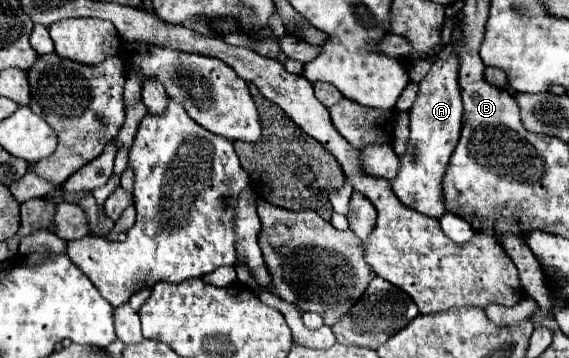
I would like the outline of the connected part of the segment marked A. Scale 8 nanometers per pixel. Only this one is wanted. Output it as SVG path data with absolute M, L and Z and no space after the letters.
M456 52L448 60L434 60L430 72L420 82L420 92L410 108L410 144L408 152L400 158L400 172L392 182L392 190L402 204L440 218L446 208L442 204L442 176L448 160L458 144L462 126L462 98L458 90L458 58Z

